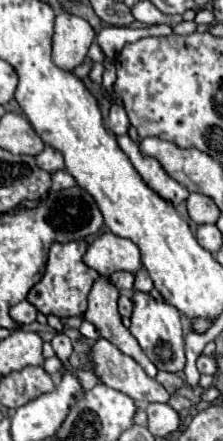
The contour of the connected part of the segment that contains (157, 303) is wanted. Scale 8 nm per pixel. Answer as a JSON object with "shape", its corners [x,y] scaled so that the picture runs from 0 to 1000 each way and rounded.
{"shape":[[[583,664],[601,687],[601,705],[583,719],[583,755],[619,769],[637,796],[717,841],[816,841],[834,810],[825,810],[825,746],[816,719],[798,701],[771,701],[735,678],[691,678],[673,664]]]}

